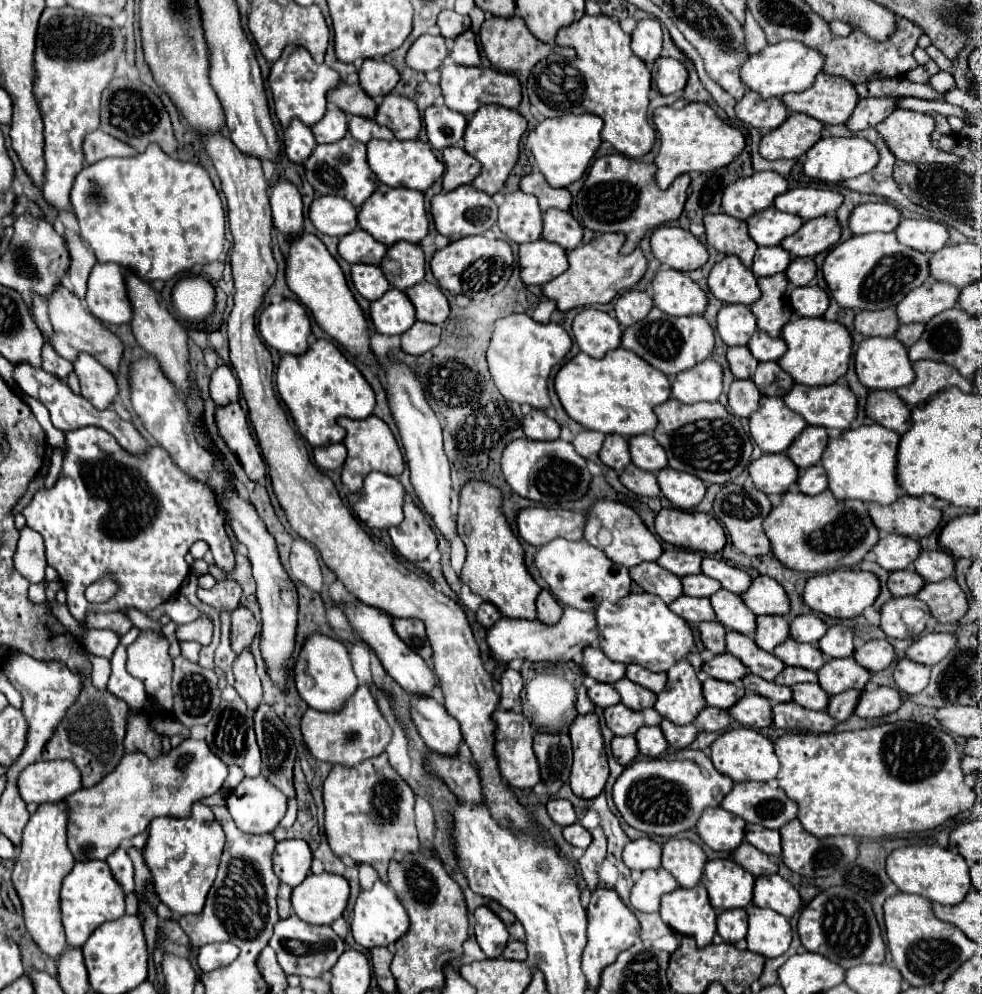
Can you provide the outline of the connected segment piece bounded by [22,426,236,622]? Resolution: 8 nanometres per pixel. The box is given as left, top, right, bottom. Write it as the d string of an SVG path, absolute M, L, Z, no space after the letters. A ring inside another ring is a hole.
M96 426L70 430L64 432L64 436L64 464L54 488L36 490L30 504L22 510L22 516L26 518L26 524L44 538L47 563L58 571L62 581L67 582L66 602L70 614L78 622L90 612L114 612L132 606L150 612L164 604L178 592L182 580L190 574L184 556L196 540L208 542L218 568L228 575L234 571L236 562L224 528L224 516L218 512L210 490L202 482L186 480L186 476L170 464L170 458L162 448L150 446L146 454L136 456L122 450L114 436ZM106 574L114 574L118 580L118 594L104 604L90 604L85 598L86 586Z

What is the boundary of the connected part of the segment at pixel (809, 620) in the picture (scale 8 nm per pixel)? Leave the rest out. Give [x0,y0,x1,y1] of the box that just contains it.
[790,614,826,644]

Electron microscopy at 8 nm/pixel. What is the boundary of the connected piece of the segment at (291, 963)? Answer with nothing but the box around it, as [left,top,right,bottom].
[270,914,344,978]

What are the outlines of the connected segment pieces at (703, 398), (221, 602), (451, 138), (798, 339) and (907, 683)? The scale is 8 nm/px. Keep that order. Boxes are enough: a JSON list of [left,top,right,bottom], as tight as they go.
[[672,360,722,402],[196,580,242,612],[424,106,466,148],[778,318,852,386],[894,658,930,694]]

